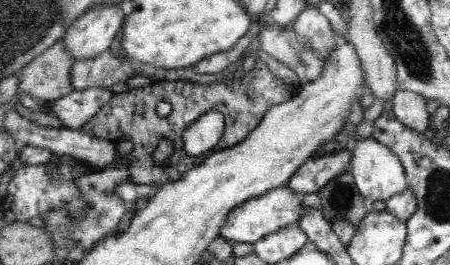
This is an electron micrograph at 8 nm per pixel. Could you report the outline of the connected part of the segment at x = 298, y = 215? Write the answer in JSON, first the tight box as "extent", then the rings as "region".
{"extent":[220,186,312,244],"region":[[[278,186],[270,192],[266,192],[264,196],[248,200],[246,204],[242,204],[234,212],[230,212],[230,216],[226,218],[226,226],[222,226],[220,238],[226,238],[234,244],[256,244],[264,236],[272,236],[274,232],[280,232],[290,226],[300,226],[302,220],[312,212],[310,206],[302,204],[302,198],[304,198],[302,192],[296,192],[288,186]]]}

